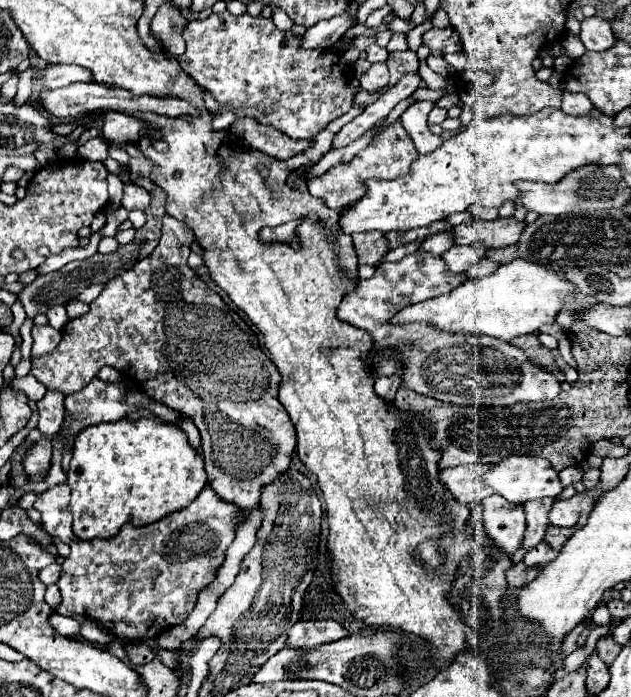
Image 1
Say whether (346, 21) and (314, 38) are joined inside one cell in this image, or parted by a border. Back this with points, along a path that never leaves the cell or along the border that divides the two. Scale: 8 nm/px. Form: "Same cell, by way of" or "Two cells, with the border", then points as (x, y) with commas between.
Same cell, by way of (330, 29)

